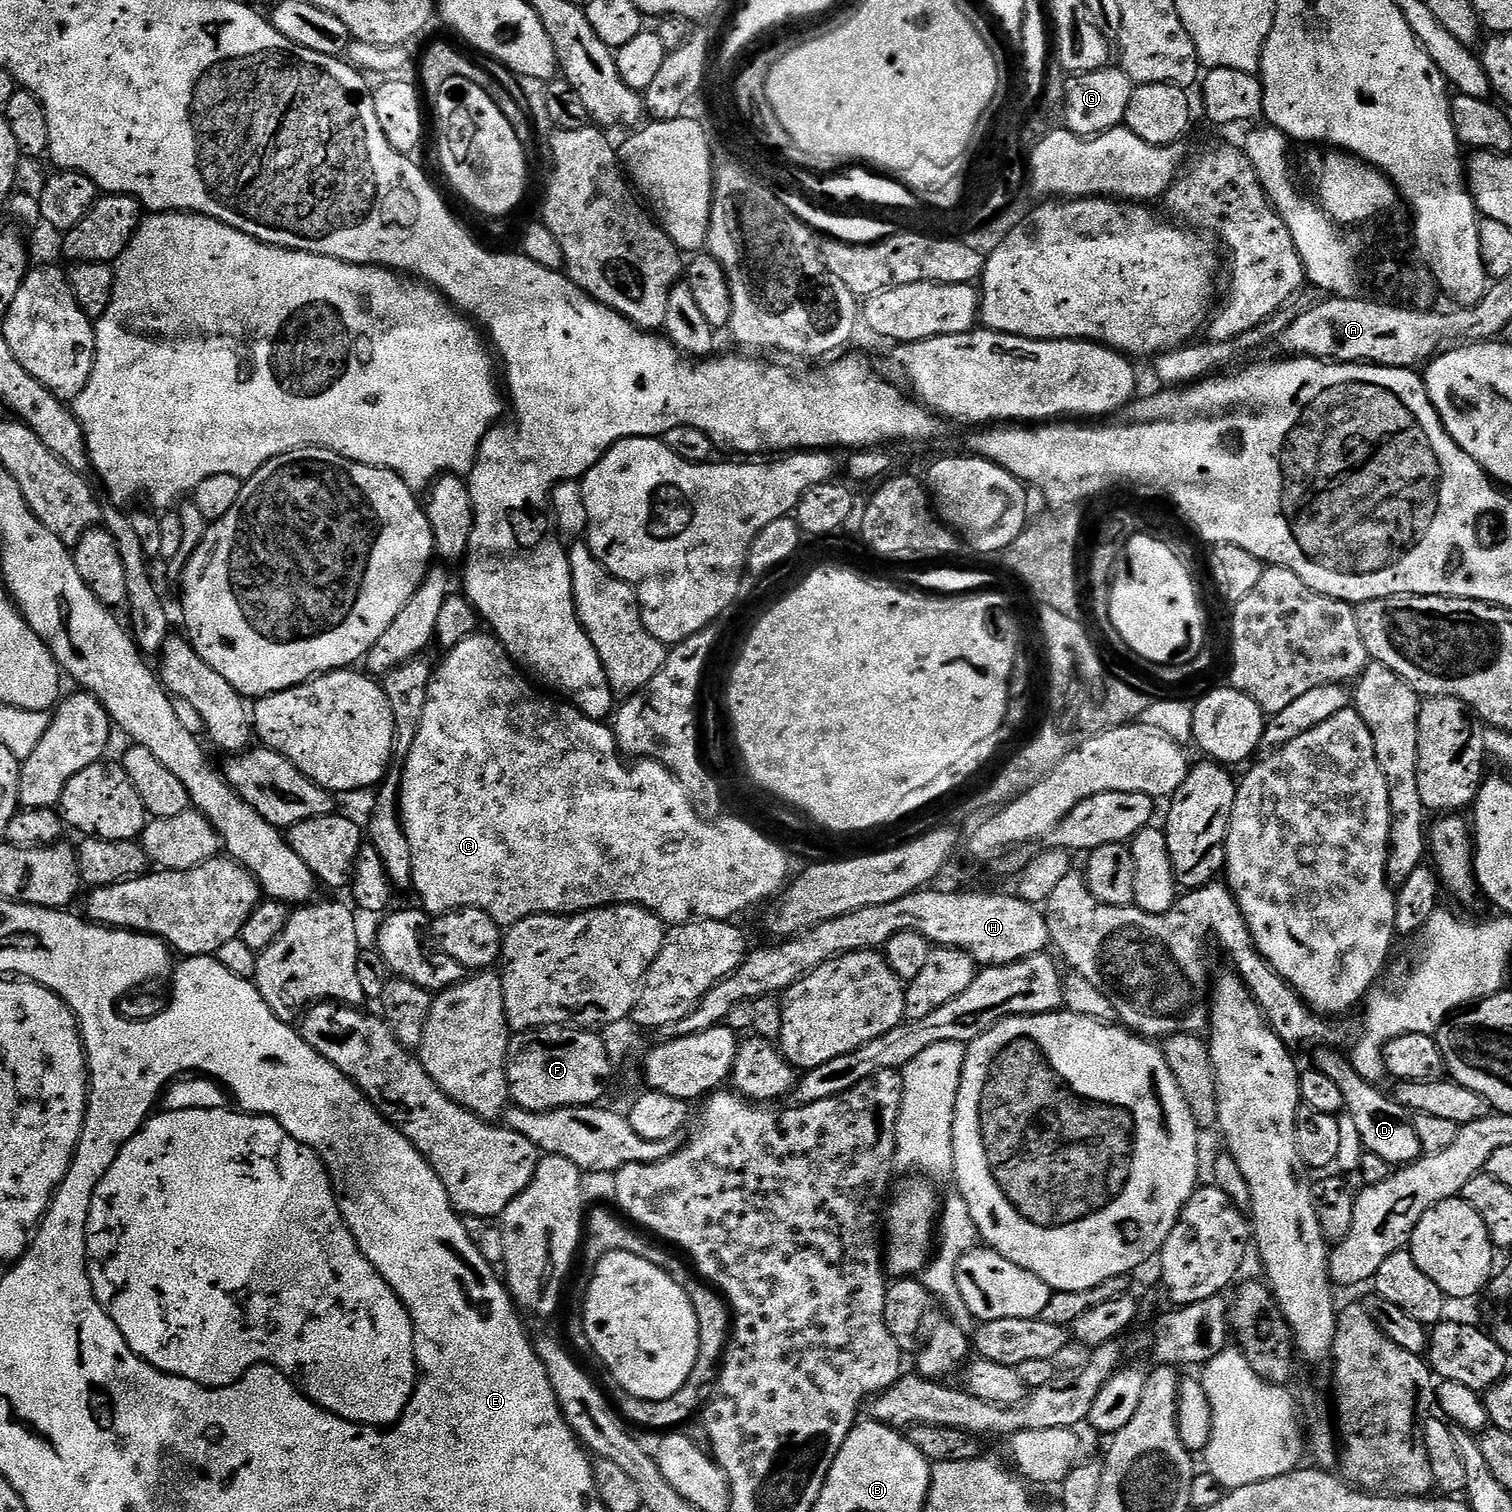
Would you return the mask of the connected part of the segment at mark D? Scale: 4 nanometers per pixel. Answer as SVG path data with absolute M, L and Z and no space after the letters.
M1320 1046L1315 1049L1311 1063L1322 1074L1327 1074L1332 1081L1342 1090L1344 1099L1344 1112L1354 1122L1354 1127L1358 1130L1358 1138L1362 1138L1362 1146L1365 1152L1378 1154L1378 1158L1383 1158L1387 1164L1393 1166L1403 1166L1413 1164L1420 1159L1420 1143L1418 1134L1414 1134L1412 1116L1396 1103L1391 1095L1388 1096L1375 1084L1366 1082L1354 1070L1351 1059L1340 1052L1331 1052L1331 1047Z

